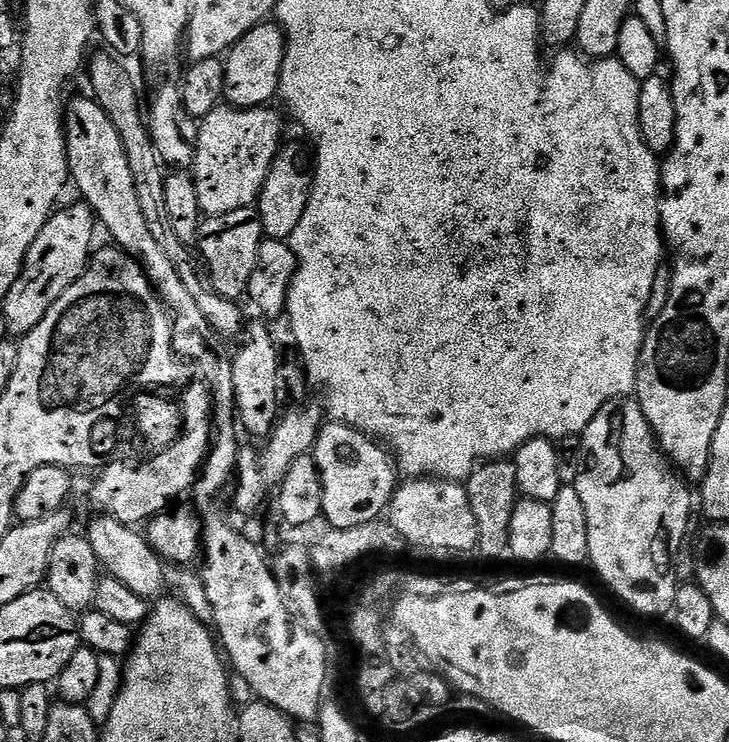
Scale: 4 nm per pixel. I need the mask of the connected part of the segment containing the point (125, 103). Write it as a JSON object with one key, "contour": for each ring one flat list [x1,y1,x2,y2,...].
{"contour":[[103,51,97,56,95,53,86,68,86,76,88,72,88,80,92,83,90,92,100,103,102,110,106,110,110,122,114,122,114,128,122,138,126,158,130,158,130,170,134,173,134,186,138,186,138,202,142,202,142,214,146,214,150,234,154,234,154,238,166,250,170,262,174,262,178,270,178,278,182,278,186,291,194,297,194,302,198,302,198,310,206,314,212,329,224,338,236,335,239,337,246,324,244,312,239,308,241,305,235,300,228,300,222,294,218,294,208,274,208,265,205,264,203,255,197,249,195,252,192,249,195,247,180,240,178,234,174,232,174,226,170,222,170,210,166,210,166,178,170,168,164,163,152,141,145,109,140,109,140,92,136,89,131,74,120,65,123,63,111,51]]}

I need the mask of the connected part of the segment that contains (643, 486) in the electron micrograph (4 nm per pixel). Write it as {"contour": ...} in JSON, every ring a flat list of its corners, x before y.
{"contour":[[620,397,604,403,601,410,595,415,595,418,591,420,590,426,586,426,586,430,582,434,583,440,583,468,574,486,582,498,582,506,586,506,586,530,590,534,590,554,588,558,591,567,596,567,597,574,612,587,613,594,618,599,625,600,634,611,641,612,644,616,660,616,663,612,666,612,666,614,671,613,678,587,678,579,676,580,676,555,679,554,680,547,684,544,684,535,688,532,688,519,692,516,692,504,694,508,693,493,692,496,688,493,687,486,689,487,689,485,685,483,681,473,673,467,668,457,664,455,658,443,658,437,649,426,639,399,635,397]]}

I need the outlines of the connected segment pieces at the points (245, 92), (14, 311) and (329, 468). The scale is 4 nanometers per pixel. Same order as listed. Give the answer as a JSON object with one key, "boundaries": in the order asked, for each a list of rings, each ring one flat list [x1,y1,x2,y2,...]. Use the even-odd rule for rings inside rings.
{"boundaries":[[[276,22,259,24,250,30,227,53,224,60,226,70,227,103,234,108,259,108,277,99,280,91,280,71,284,61,286,35]],[[84,202,63,208,53,211,38,238,34,238,34,246,30,246,24,259,24,269,20,271,20,277,14,282,10,294,6,294,2,312,9,337,23,338,34,330,38,322,46,318,50,306,58,302,58,298,62,298,62,294,66,294,66,290,78,282,78,278,82,278,94,255,92,235,96,228,98,232,98,221,92,209]],[[328,422,316,436,314,457,324,486,322,516,332,528,362,526,381,519,389,511,398,487,398,464,383,443,349,424]]]}

